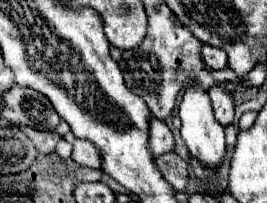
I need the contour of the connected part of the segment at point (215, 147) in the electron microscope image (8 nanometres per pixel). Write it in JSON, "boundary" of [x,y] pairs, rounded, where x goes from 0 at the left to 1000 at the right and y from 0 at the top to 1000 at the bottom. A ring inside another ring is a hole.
{"boundary":[[[704,389],[704,409],[689,419],[689,468],[682,468],[682,507],[674,507],[674,557],[667,567],[682,586],[674,655],[682,655],[682,685],[689,685],[712,764],[734,773],[734,783],[749,783],[779,823],[816,823],[824,793],[839,783],[839,754],[846,754],[839,626],[801,576],[779,458],[764,438],[749,438],[727,409],[727,389]]]}

